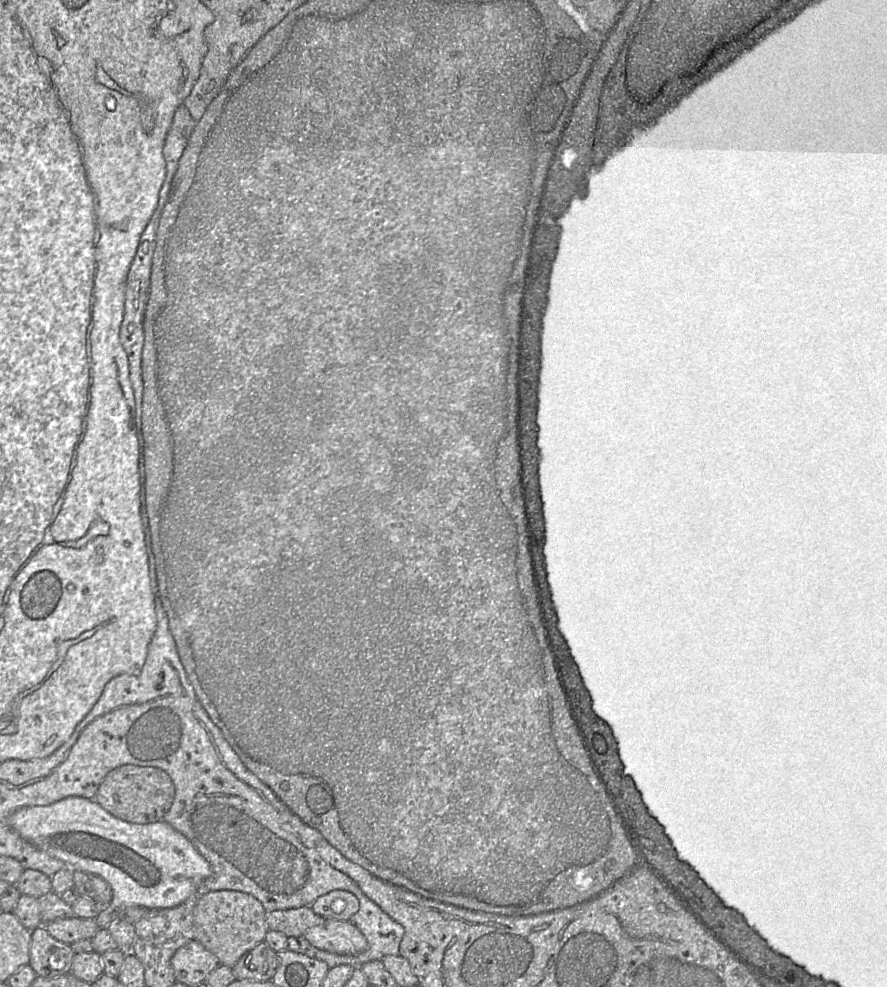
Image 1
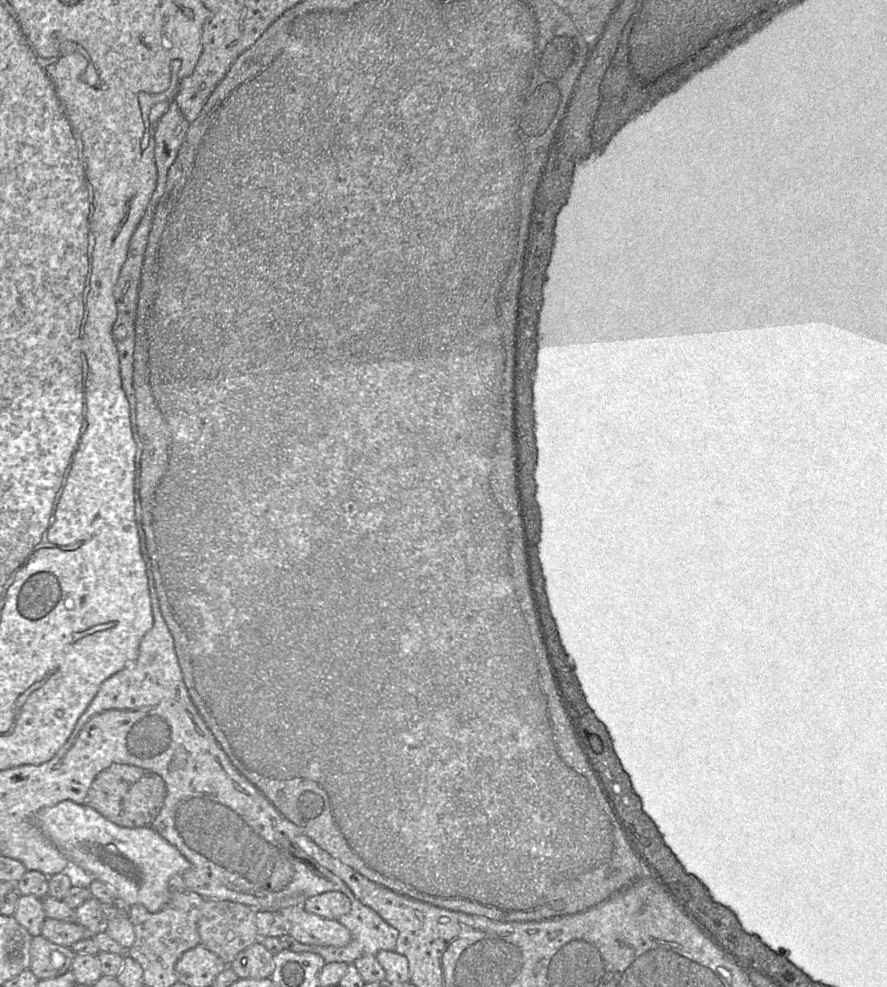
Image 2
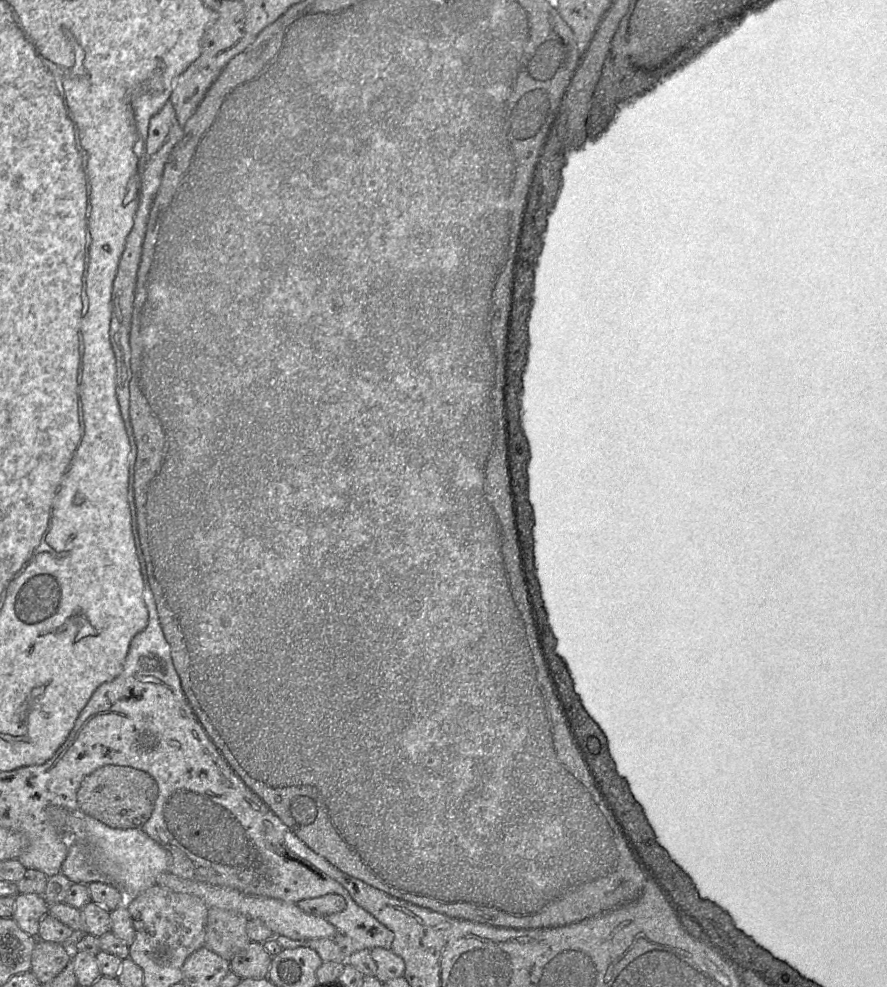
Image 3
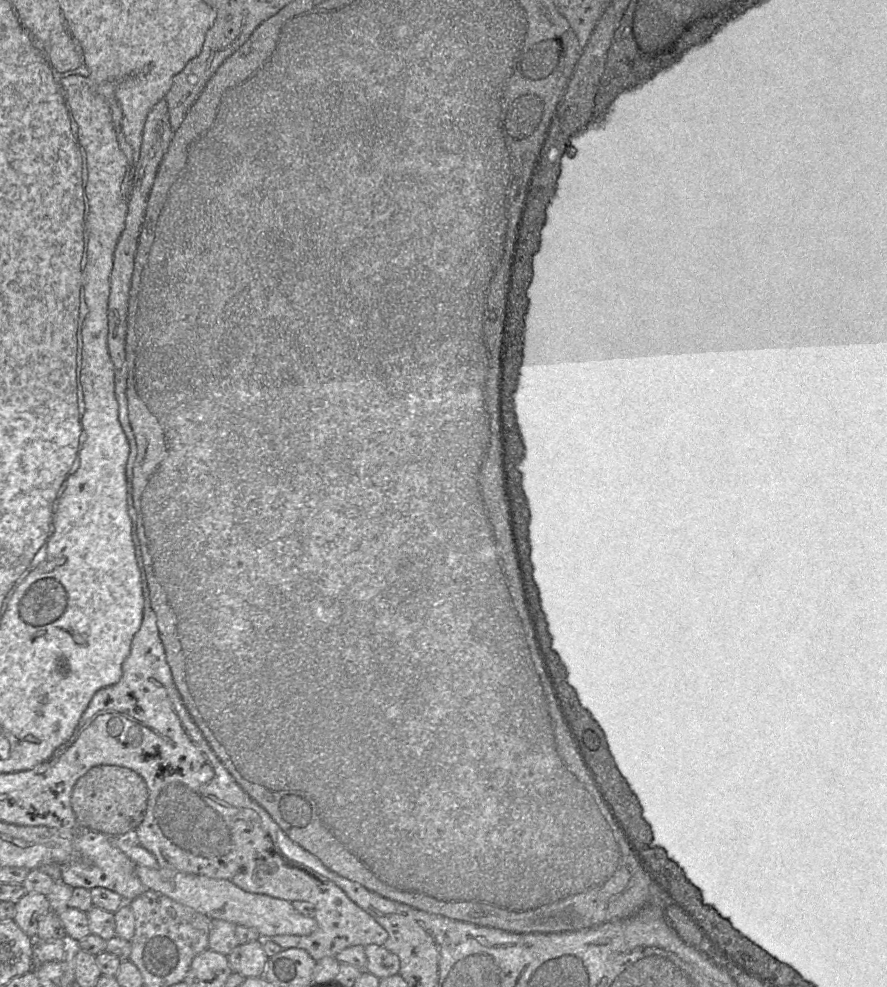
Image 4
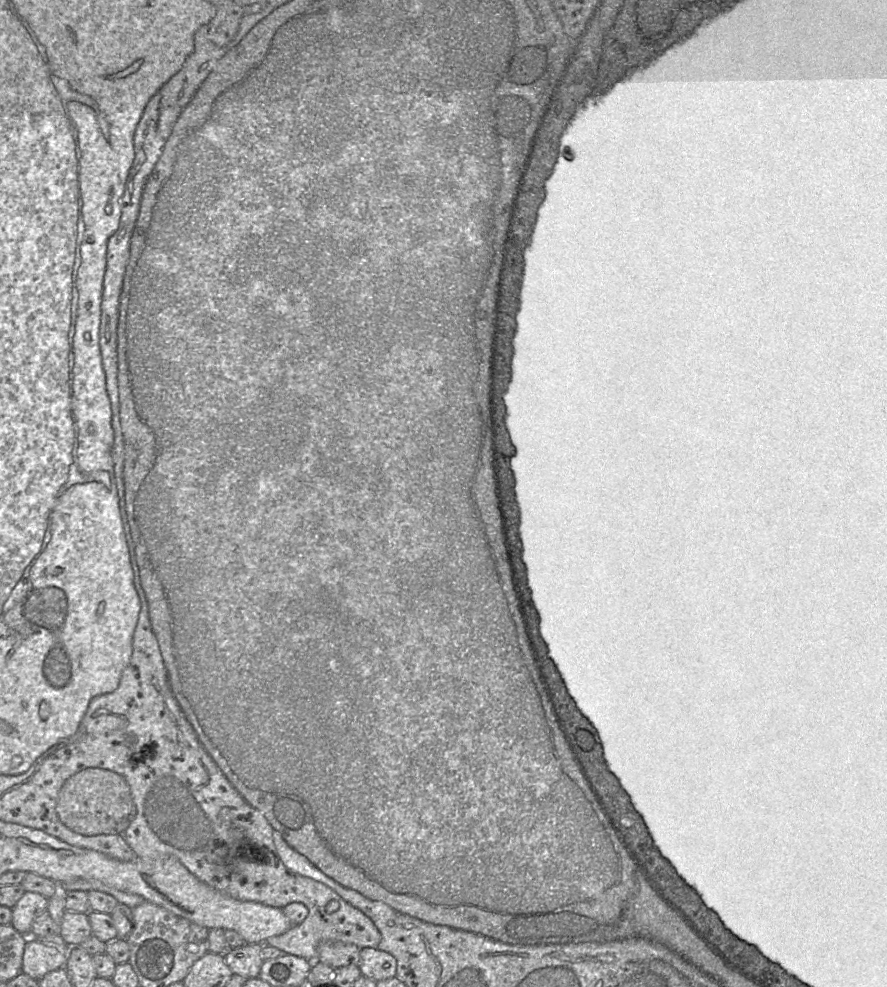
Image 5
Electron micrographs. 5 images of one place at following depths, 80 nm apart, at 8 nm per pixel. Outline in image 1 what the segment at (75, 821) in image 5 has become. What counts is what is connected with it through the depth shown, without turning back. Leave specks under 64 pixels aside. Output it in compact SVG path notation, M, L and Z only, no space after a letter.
M122 765L107 773L94 800L118 819L133 824L148 824L163 820L172 805L174 795L174 784L164 770L149 766Z

